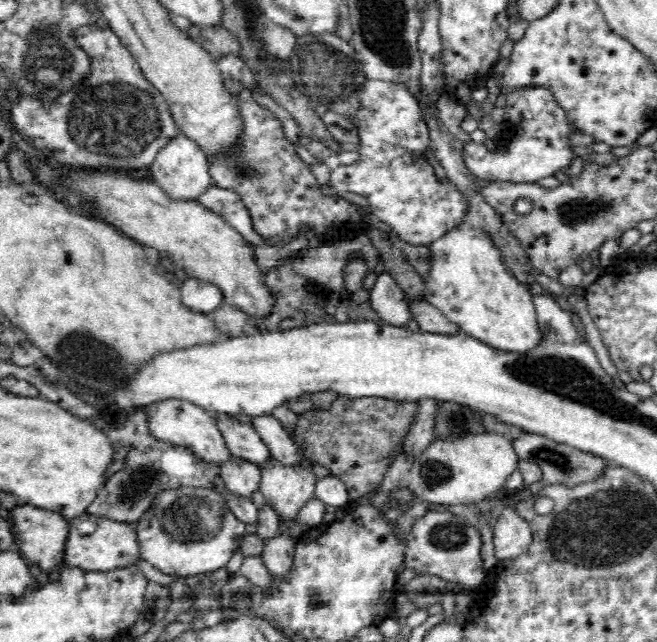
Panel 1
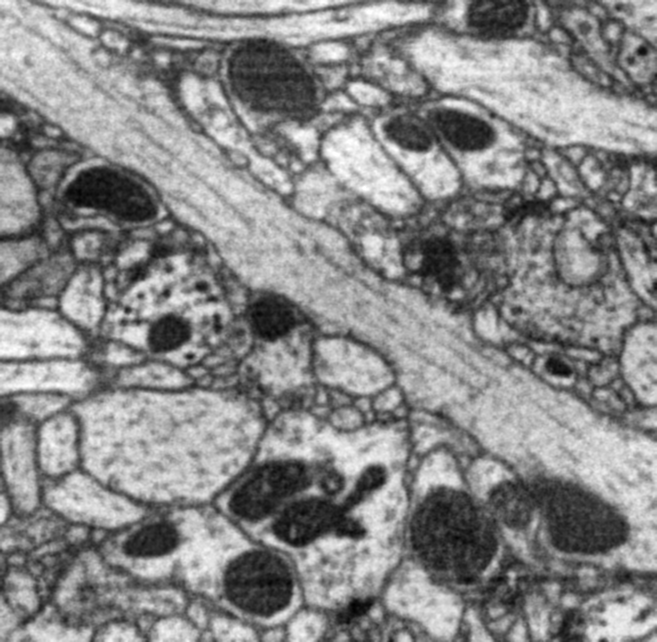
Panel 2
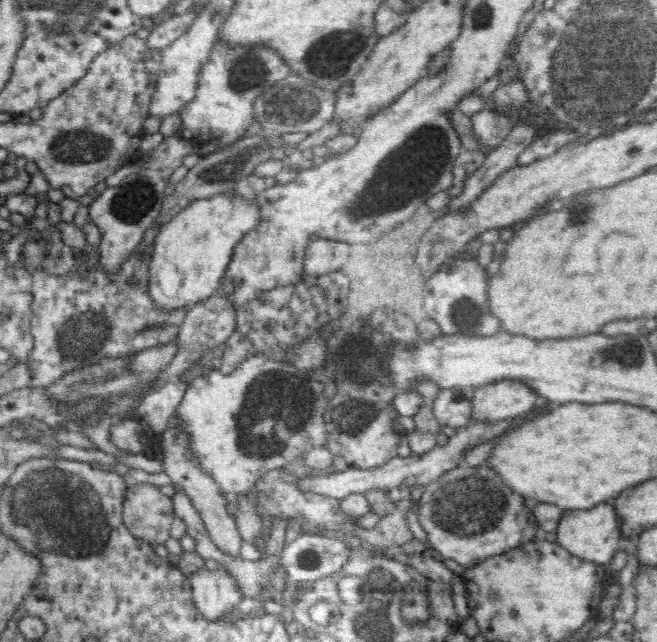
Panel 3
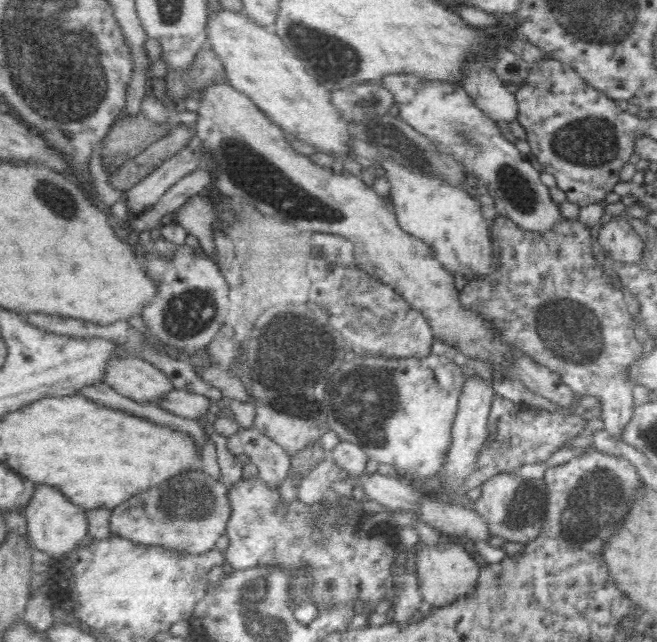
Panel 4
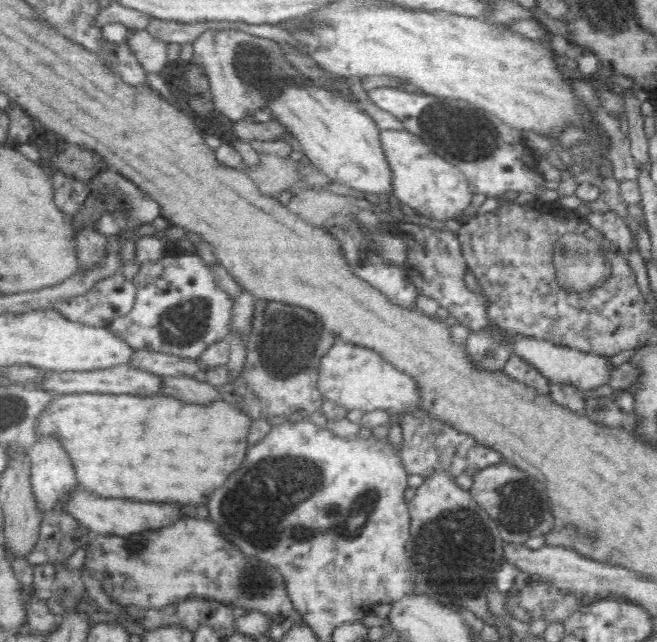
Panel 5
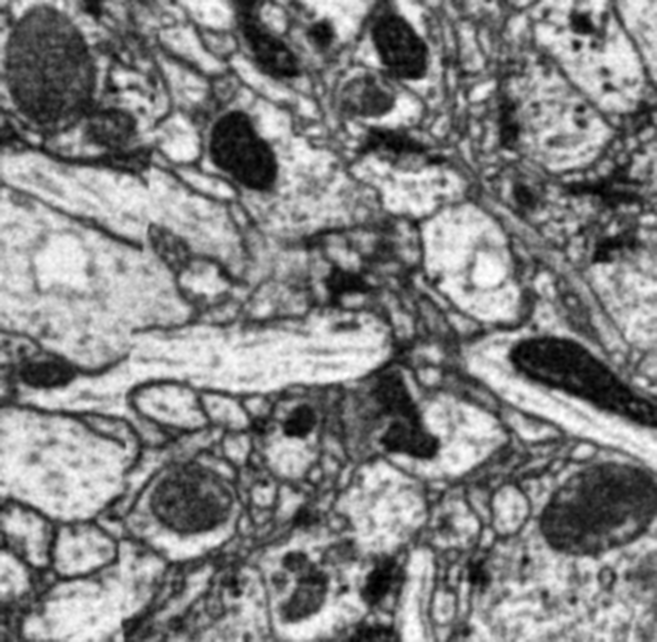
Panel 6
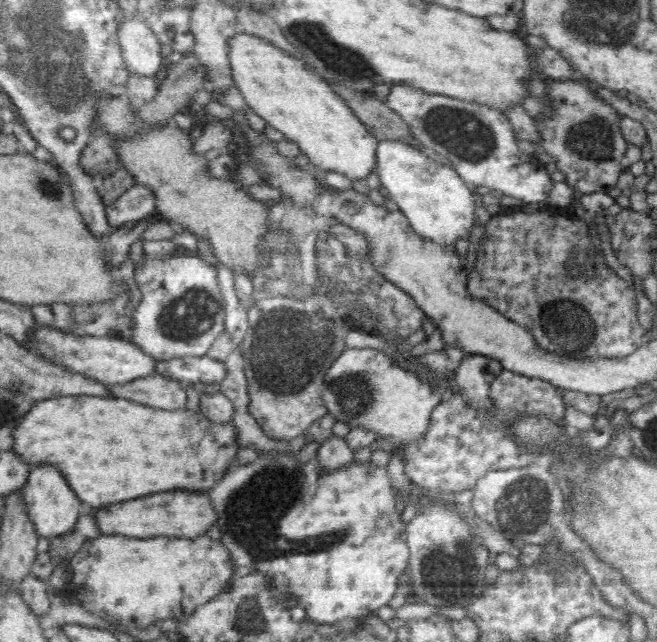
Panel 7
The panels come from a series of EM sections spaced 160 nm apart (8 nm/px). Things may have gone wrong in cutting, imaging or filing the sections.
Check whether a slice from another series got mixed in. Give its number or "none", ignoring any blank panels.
none

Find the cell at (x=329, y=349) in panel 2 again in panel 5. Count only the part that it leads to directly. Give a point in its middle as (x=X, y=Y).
(x=357, y=378)

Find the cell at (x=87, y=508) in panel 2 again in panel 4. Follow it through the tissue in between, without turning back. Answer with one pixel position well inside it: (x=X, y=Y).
(x=191, y=514)

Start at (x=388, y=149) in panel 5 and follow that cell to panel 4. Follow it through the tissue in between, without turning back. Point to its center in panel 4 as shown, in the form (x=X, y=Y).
(x=443, y=215)

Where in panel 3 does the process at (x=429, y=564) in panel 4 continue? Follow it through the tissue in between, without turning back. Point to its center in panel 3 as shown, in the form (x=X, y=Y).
(x=214, y=592)

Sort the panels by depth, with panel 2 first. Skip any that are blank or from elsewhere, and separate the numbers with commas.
2, 5, 7, 4, 3, 6, 1

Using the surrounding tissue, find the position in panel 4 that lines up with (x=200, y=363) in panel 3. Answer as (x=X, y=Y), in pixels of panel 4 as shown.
(x=456, y=363)

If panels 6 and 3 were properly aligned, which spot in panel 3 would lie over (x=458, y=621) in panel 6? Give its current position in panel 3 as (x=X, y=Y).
(x=198, y=633)

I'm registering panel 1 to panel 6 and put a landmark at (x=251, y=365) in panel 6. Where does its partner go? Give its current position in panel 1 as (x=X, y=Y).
(x=251, y=377)

